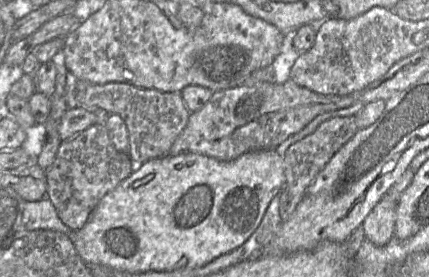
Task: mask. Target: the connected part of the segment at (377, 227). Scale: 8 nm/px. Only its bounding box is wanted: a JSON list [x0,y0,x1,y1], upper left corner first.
[362,192,398,246]

